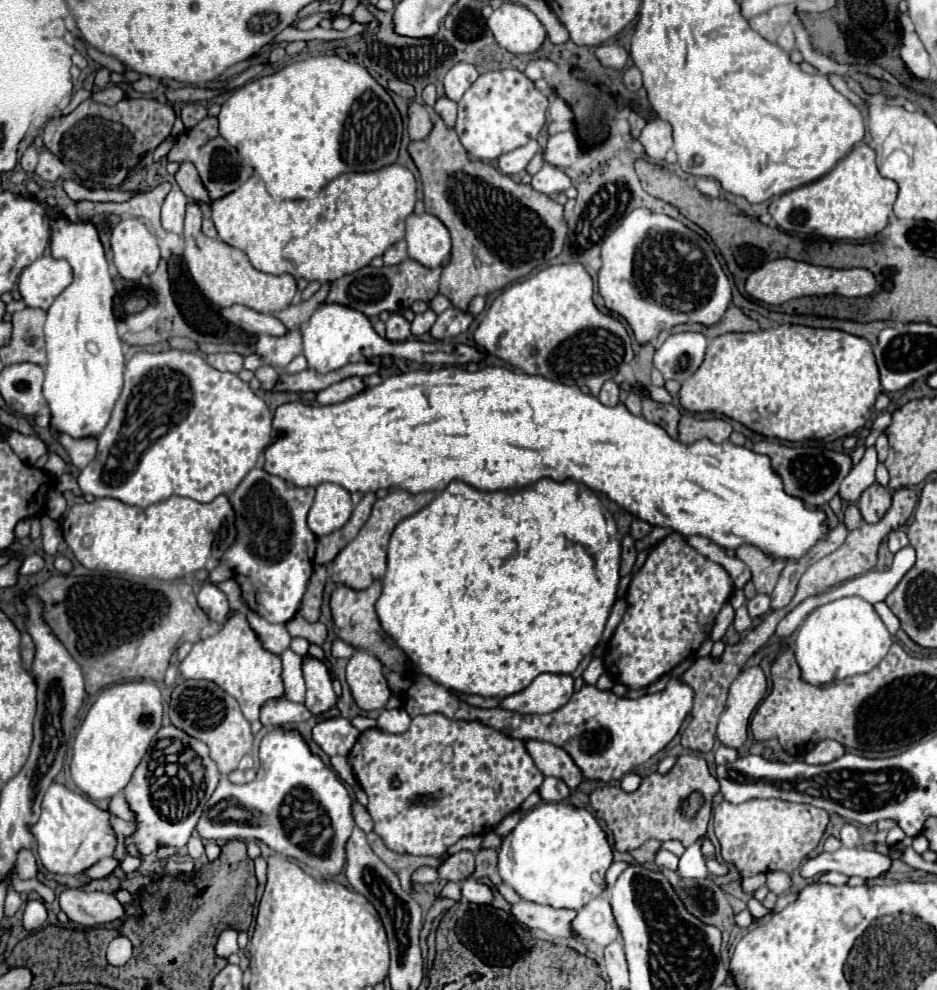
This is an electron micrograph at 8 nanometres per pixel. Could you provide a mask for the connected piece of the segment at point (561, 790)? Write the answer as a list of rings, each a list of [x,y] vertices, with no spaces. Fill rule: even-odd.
[[[546,777],[544,783],[540,785],[540,797],[544,801],[562,801],[566,797],[570,797],[570,789],[564,781],[556,779],[556,777]]]

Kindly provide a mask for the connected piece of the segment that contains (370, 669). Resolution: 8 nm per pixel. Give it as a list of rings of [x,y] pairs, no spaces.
[[[356,651],[346,665],[346,681],[356,705],[362,711],[382,709],[390,699],[390,689],[384,679],[382,663],[366,653]]]

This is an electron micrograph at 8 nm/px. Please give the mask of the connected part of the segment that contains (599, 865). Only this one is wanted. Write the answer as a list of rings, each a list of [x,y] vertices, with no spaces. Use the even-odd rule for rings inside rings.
[[[540,803],[530,809],[516,829],[502,837],[498,851],[498,873],[506,885],[510,885],[522,899],[550,905],[554,909],[580,909],[594,897],[604,893],[604,875],[612,863],[612,847],[606,841],[594,815],[586,809],[574,807],[570,803]]]

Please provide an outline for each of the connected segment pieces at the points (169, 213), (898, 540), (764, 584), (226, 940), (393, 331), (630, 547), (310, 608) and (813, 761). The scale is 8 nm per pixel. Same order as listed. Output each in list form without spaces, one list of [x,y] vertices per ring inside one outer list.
[[[174,187],[162,205],[162,227],[166,231],[172,231],[176,235],[182,235],[182,223],[184,223],[184,211],[188,205],[188,197]]]
[[[892,531],[890,535],[888,535],[888,549],[892,551],[892,553],[896,553],[896,551],[900,551],[902,547],[906,547],[908,545],[908,537],[906,537],[906,533],[904,531]]]
[[[740,547],[740,551],[736,551],[736,557],[750,567],[756,593],[770,595],[776,585],[776,579],[780,577],[780,571],[784,569],[784,561],[768,559],[768,555],[764,555],[762,551],[756,551],[756,547]]]
[[[224,931],[220,935],[220,941],[218,941],[218,947],[216,947],[216,953],[222,955],[222,957],[228,957],[230,953],[238,953],[238,933],[236,931]]]
[[[392,313],[390,319],[386,321],[386,339],[388,341],[406,341],[410,337],[410,323],[398,315]]]
[[[626,535],[622,539],[622,563],[620,563],[620,575],[626,577],[636,563],[636,549],[634,549],[634,539]]]
[[[316,565],[314,575],[310,579],[308,591],[304,595],[304,603],[302,603],[302,617],[310,623],[316,623],[320,619],[320,605],[322,605],[322,591],[326,585],[326,567]]]
[[[826,739],[820,741],[808,755],[806,755],[806,763],[810,765],[822,765],[822,763],[830,763],[834,759],[838,759],[840,755],[844,755],[844,747],[838,741]]]

